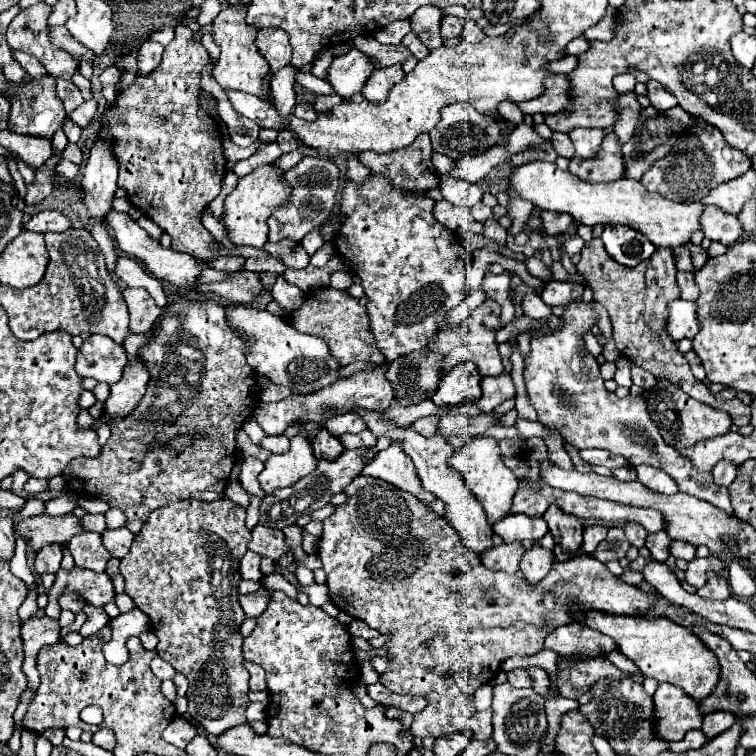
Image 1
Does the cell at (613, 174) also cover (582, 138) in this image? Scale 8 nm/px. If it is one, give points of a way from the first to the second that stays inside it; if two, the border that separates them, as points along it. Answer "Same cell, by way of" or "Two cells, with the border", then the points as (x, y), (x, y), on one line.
Two cells, with the border (575, 154), (577, 154), (580, 158), (592, 158), (594, 154), (597, 154), (598, 148), (601, 146), (602, 140), (605, 138), (607, 131)

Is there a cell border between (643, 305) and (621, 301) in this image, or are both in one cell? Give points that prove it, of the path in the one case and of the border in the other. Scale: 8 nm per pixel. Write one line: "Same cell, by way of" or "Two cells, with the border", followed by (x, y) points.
Same cell, by way of (632, 301)

